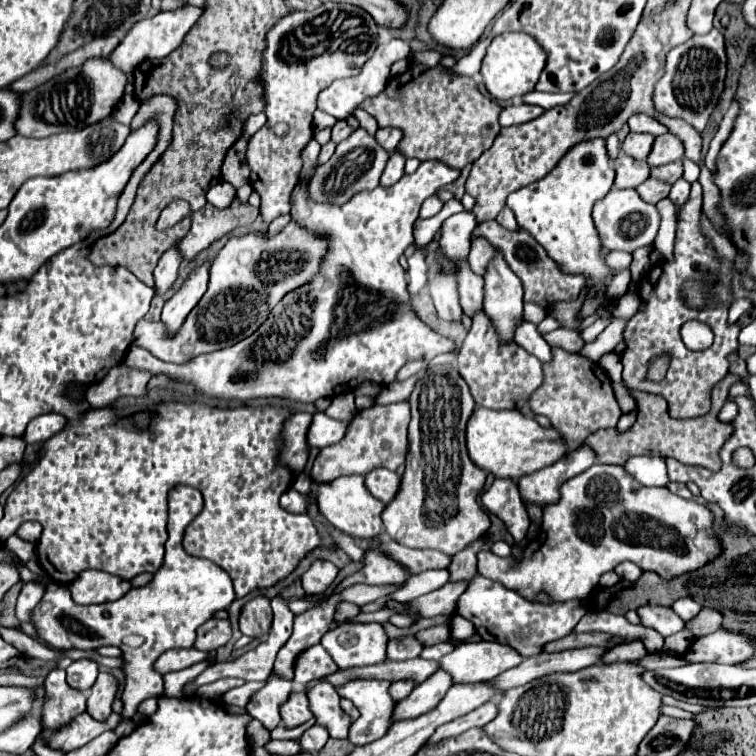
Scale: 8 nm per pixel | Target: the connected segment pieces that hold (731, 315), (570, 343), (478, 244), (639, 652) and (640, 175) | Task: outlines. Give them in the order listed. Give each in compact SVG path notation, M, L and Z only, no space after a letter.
M739 299L735 301L728 313L728 322L732 323L734 321L737 321L739 317L752 309L752 303L748 299Z
M555 329L551 333L545 333L543 339L551 347L563 347L567 351L581 351L583 345L585 345L581 335L579 333L571 333L571 329Z
M475 237L471 243L471 269L475 269L475 273L483 275L483 269L487 267L491 253L493 253L493 249L485 241L485 237Z
M629 641L629 643L621 643L621 645L615 645L615 647L609 647L601 655L601 663L635 661L635 659L641 659L645 653L647 653L647 649L643 647L641 641Z
M619 151L613 165L615 165L615 189L637 187L645 179L649 179L651 167L647 165L647 161L637 161L637 159L625 155L623 151Z

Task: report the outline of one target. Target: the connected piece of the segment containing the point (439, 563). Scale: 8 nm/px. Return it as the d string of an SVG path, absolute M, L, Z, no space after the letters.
M385 541L381 547L389 557L395 557L399 563L409 567L411 573L421 573L425 569L435 569L435 567L449 567L451 557L433 549L407 549L395 541Z

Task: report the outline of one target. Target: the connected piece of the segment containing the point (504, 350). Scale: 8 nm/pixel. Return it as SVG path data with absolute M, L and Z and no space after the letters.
M483 309L475 311L471 321L471 329L459 349L457 367L467 381L475 403L489 409L521 409L543 381L541 361L515 341L503 341L501 335L495 333L497 329Z

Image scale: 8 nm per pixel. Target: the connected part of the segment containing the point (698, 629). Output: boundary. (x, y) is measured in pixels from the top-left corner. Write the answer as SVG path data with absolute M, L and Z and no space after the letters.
M703 607L691 621L685 623L685 627L695 637L703 637L703 635L709 635L709 633L715 633L717 629L721 629L721 623L723 623L723 615L717 609Z

